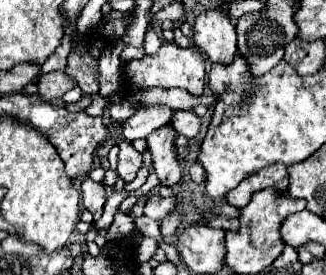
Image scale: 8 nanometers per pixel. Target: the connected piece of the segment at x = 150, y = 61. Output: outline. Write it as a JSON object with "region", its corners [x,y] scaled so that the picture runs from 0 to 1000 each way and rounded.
{"region":[[[525,149],[525,156],[500,156],[475,200],[445,200],[426,222],[396,222],[377,244],[377,273],[383,273],[383,302],[402,316],[426,316],[426,324],[549,316],[549,324],[580,331],[589,345],[613,349],[629,316],[629,215],[604,178],[592,178],[592,171],[555,178]]]}

